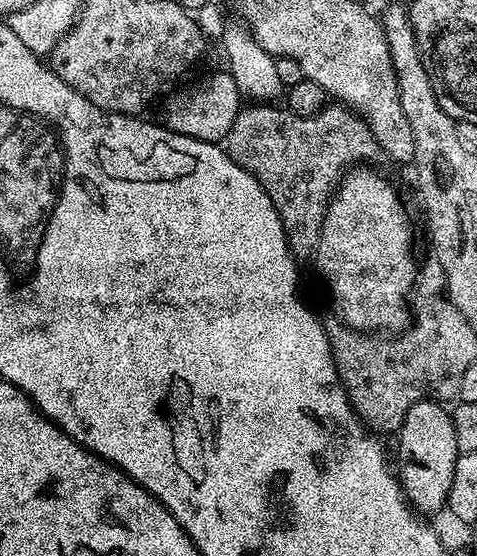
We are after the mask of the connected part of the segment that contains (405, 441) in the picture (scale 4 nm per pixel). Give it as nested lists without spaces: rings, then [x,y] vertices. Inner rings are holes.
[[[436,400],[414,404],[414,408],[406,412],[406,420],[400,426],[398,437],[400,454],[408,458],[408,463],[398,470],[405,498],[417,511],[443,511],[448,505],[448,493],[454,480],[454,464],[461,455],[458,440],[454,440],[454,424],[449,407]]]

